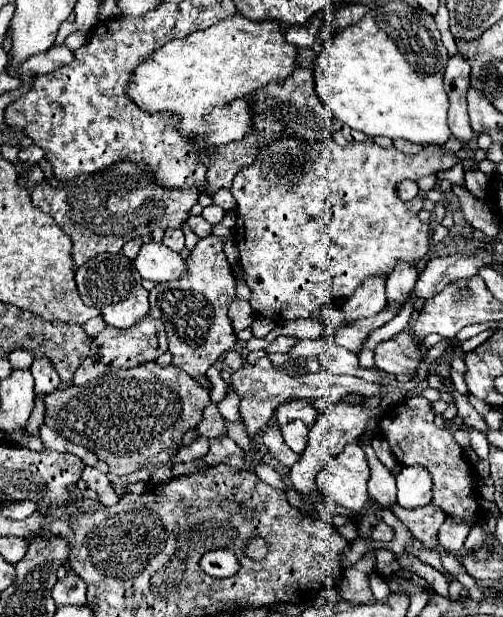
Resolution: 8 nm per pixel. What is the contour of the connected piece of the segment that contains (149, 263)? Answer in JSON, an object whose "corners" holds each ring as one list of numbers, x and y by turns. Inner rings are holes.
{"corners":[[146,243,140,249,134,265,142,279,150,279,154,283,180,279,180,275,184,275,186,271,184,259,162,243]]}

